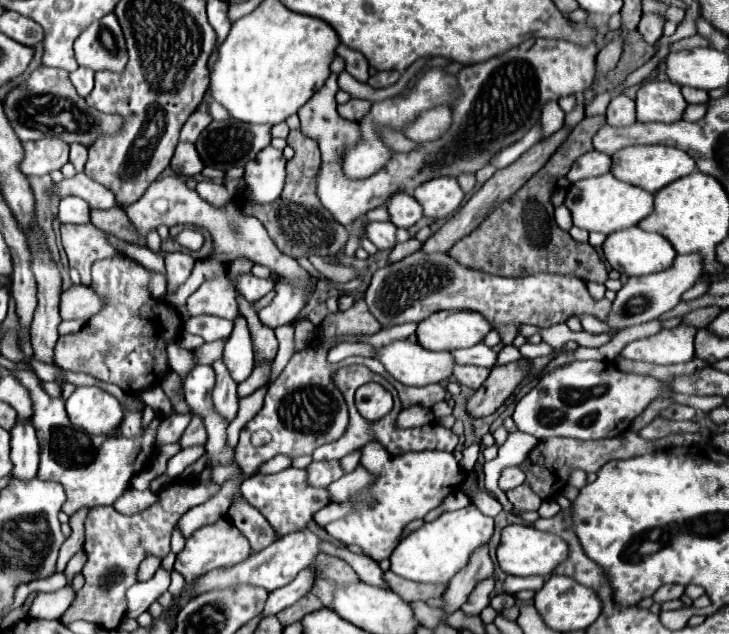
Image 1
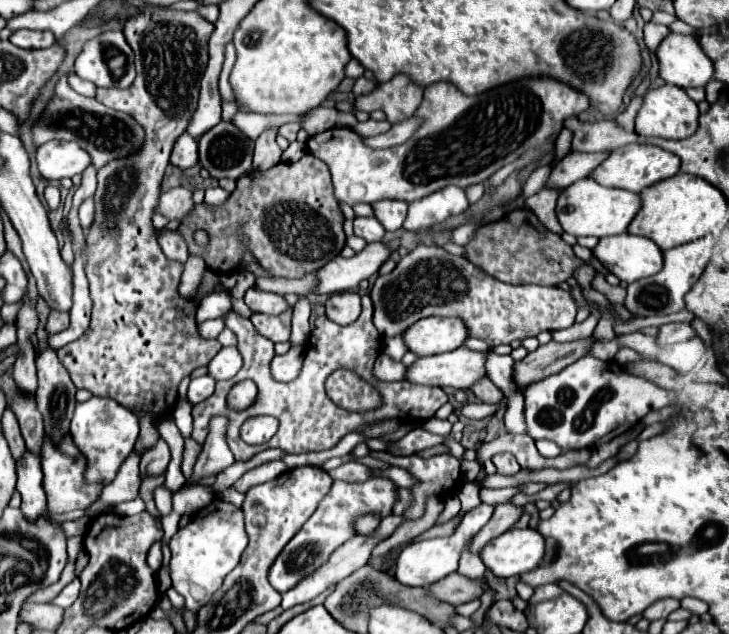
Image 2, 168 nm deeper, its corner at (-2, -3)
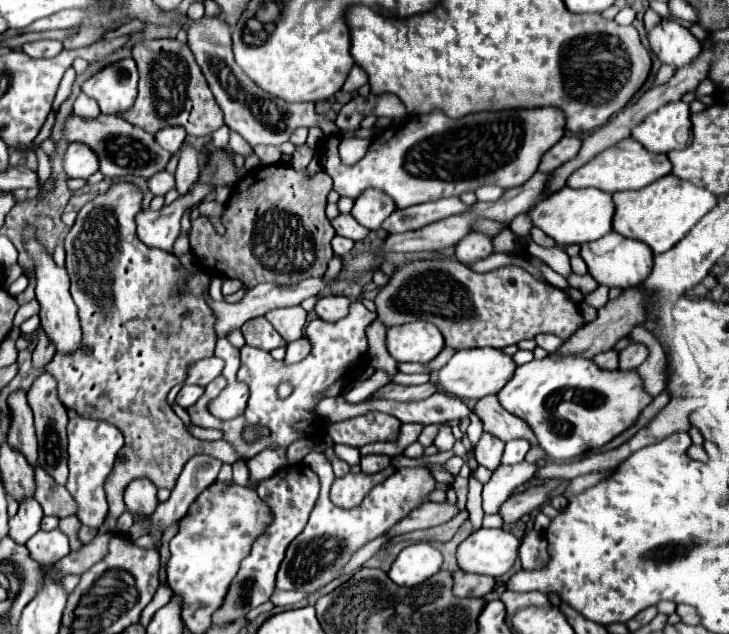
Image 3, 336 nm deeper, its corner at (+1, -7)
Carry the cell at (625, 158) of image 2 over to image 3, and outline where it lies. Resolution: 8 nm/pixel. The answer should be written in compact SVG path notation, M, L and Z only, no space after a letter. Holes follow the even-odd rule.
M633 137L619 141L617 145L601 151L597 157L593 157L589 163L573 171L567 179L569 187L595 187L599 191L615 193L615 191L629 191L629 189L641 189L665 175L671 173L671 161L667 155L655 155L643 149L641 143L637 143Z

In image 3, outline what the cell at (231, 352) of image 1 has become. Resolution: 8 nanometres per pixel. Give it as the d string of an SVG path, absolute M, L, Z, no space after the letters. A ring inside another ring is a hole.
M217 357L201 359L199 363L191 363L191 367L189 367L187 371L189 371L189 373L187 373L185 383L205 387L209 381L213 381L215 377L221 375L221 371L223 371L223 361L217 359Z

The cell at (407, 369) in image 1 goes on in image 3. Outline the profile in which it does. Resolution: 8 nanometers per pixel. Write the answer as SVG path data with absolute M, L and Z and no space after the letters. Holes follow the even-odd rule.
M481 347L481 349L463 349L457 351L445 367L439 369L439 387L445 393L451 393L459 399L481 399L487 395L495 395L507 379L515 373L515 361L511 355L505 355L503 351L495 351L495 347Z

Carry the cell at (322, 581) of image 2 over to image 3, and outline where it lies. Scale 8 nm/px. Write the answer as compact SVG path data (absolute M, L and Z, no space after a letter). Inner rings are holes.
M423 503L421 507L417 507L415 511L411 511L411 515L407 515L403 521L399 521L389 533L401 535L401 533L409 533L415 529L429 529L429 527L437 527L443 525L447 521L451 521L455 515L459 513L457 503Z

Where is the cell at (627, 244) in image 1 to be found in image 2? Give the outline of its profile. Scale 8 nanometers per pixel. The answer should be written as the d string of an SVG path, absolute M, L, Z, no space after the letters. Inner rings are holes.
M630 233L602 237L594 249L594 255L610 273L626 283L650 277L664 265L662 249L654 241L634 237Z

